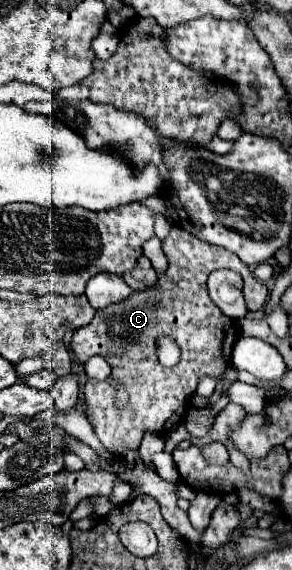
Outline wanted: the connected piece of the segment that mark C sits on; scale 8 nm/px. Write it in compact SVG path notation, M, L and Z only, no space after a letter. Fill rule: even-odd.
M173 226L169 236L163 240L163 252L169 260L169 266L165 272L157 274L157 282L153 288L133 292L127 300L117 302L105 310L97 310L95 318L87 324L81 326L73 332L71 338L71 352L79 362L89 360L91 356L103 356L111 364L111 376L107 380L89 380L89 386L85 388L85 414L95 428L95 434L99 436L103 448L111 456L125 456L127 452L137 452L141 446L141 440L145 432L155 432L155 434L167 434L173 426L183 422L187 404L191 396L195 394L195 388L201 378L213 376L221 378L227 370L227 352L225 352L225 338L233 338L235 332L227 332L229 326L235 326L231 318L227 318L209 298L207 294L207 276L213 270L219 268L231 268L237 274L241 274L245 286L243 286L243 296L247 302L249 312L257 312L265 300L267 300L267 286L263 280L255 278L249 268L233 254L231 250L223 250L223 246L213 246L209 242L203 242L189 234L187 230L181 230L179 226ZM159 336L171 336L177 340L181 348L181 358L173 368L165 368L159 358L157 358L157 338ZM117 384L123 386L129 394L127 406L119 408L115 404L115 394L117 394Z

